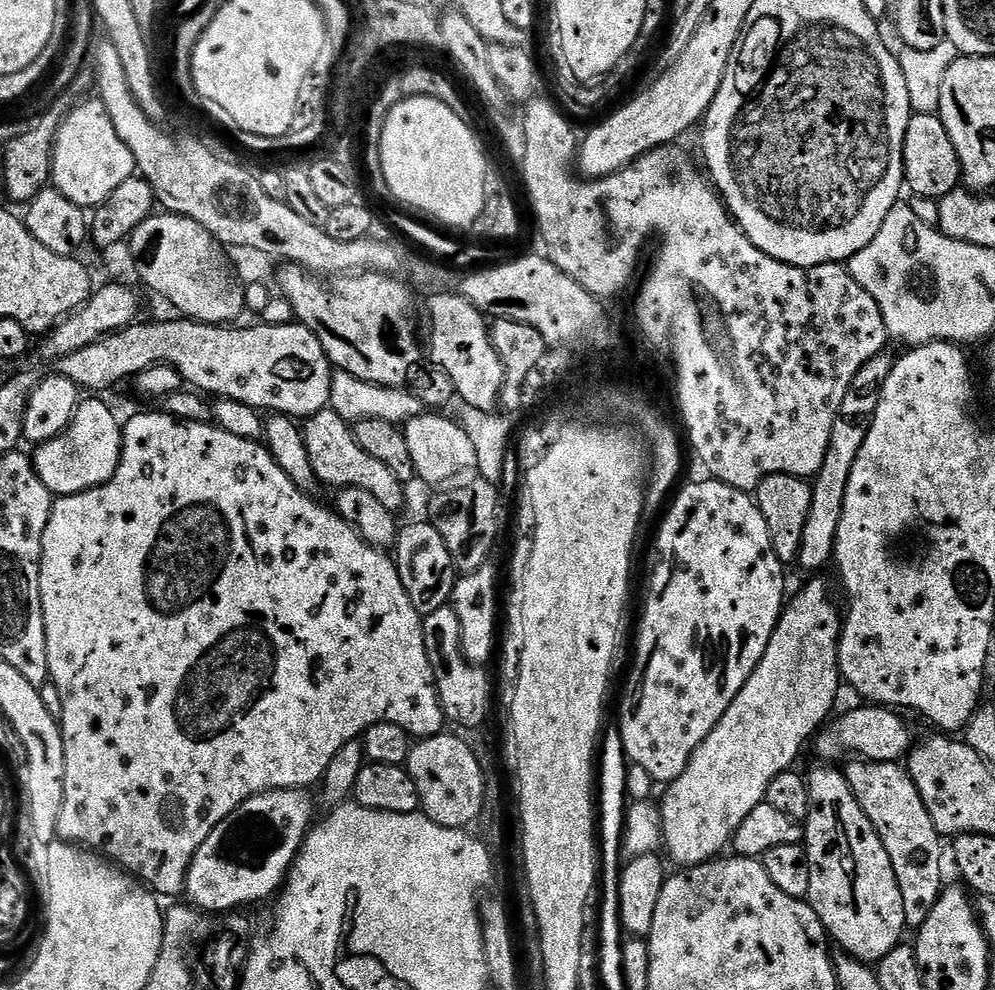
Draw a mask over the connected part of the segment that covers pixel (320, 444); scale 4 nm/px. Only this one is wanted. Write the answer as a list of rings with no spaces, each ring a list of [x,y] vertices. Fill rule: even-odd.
[[[331,407],[315,412],[313,416],[303,421],[304,441],[306,454],[310,454],[310,466],[314,466],[314,474],[319,478],[321,485],[332,487],[332,490],[342,488],[357,488],[366,490],[386,506],[386,510],[394,513],[401,511],[404,504],[406,485],[392,473],[383,462],[378,462],[362,446],[358,446],[353,425],[342,419]]]

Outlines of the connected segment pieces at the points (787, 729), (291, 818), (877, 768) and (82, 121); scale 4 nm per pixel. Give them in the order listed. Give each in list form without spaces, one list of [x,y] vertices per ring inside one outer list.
[[[820,578],[809,579],[812,581],[793,600],[791,597],[787,601],[770,638],[770,646],[766,646],[766,654],[762,654],[762,662],[758,662],[754,674],[746,678],[746,686],[738,690],[738,698],[730,702],[730,710],[722,714],[706,742],[692,752],[686,770],[663,789],[664,801],[658,804],[660,825],[664,831],[662,844],[665,849],[668,847],[676,866],[704,864],[719,857],[723,853],[720,851],[733,843],[738,826],[746,822],[746,814],[750,814],[754,806],[764,803],[770,782],[795,765],[792,763],[799,758],[804,743],[808,739],[809,743],[833,715],[836,695],[842,689],[838,658],[842,612],[832,601],[827,582],[816,579]]]
[[[275,788],[269,792],[259,792],[242,802],[212,831],[210,838],[202,842],[198,854],[194,854],[184,883],[184,892],[189,900],[187,903],[201,913],[232,914],[237,910],[244,910],[247,904],[256,904],[259,900],[266,899],[267,896],[275,897],[283,889],[288,870],[296,861],[304,839],[313,827],[312,815],[316,808],[318,809],[318,804],[313,793],[302,788]]]
[[[856,758],[845,763],[842,771],[848,779],[850,790],[854,790],[854,798],[858,798],[858,806],[862,806],[862,814],[870,818],[870,826],[874,826],[878,838],[882,838],[882,846],[886,846],[886,854],[890,854],[894,878],[898,878],[898,890],[902,890],[902,910],[906,910],[906,925],[909,929],[918,930],[926,918],[930,918],[930,910],[934,910],[934,902],[938,902],[946,884],[943,868],[946,852],[940,849],[942,837],[922,802],[922,794],[918,794],[918,786],[914,786],[907,767],[900,762],[891,764]]]
[[[93,98],[77,108],[75,105],[56,129],[50,180],[63,196],[70,198],[70,202],[74,202],[79,208],[94,210],[99,204],[104,204],[106,198],[110,198],[110,194],[114,194],[114,190],[118,190],[118,186],[122,186],[122,182],[126,182],[126,178],[130,178],[136,171],[134,154],[127,149],[126,143],[118,138],[110,114],[101,99]]]

